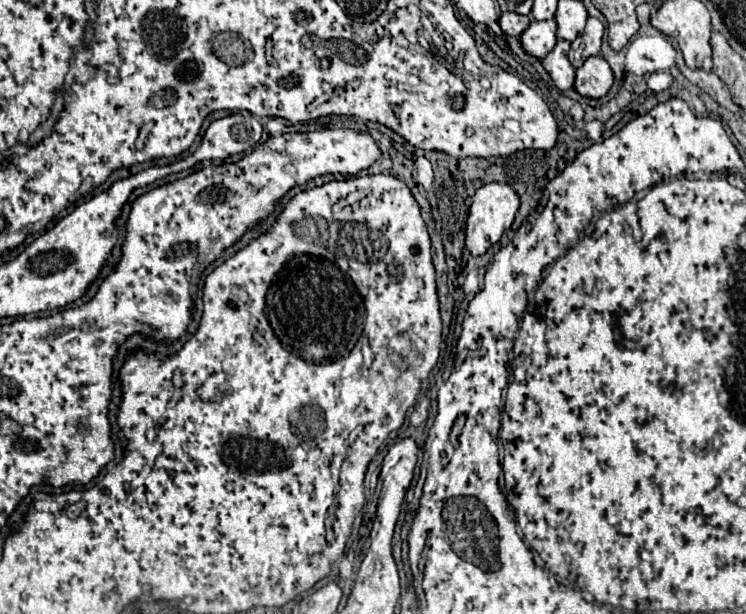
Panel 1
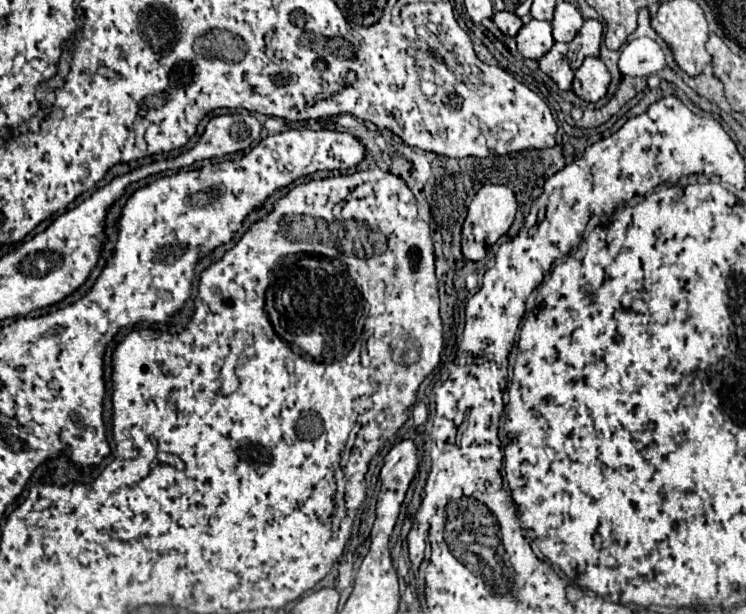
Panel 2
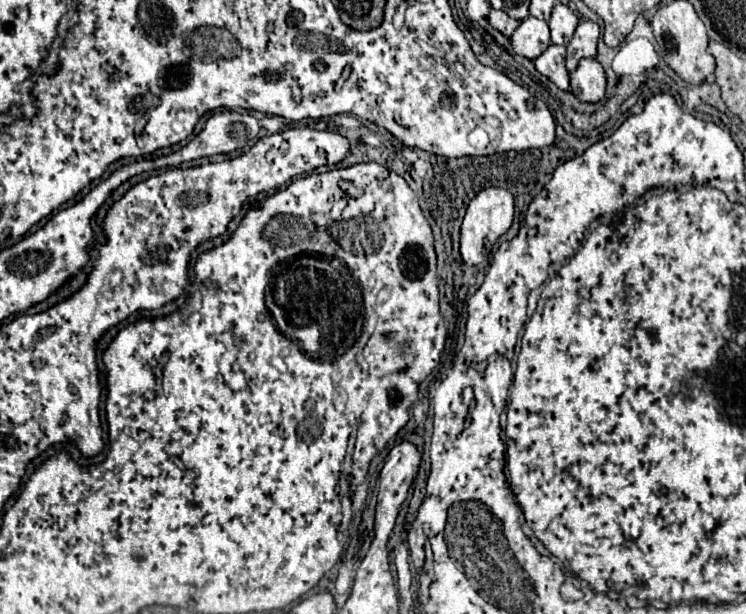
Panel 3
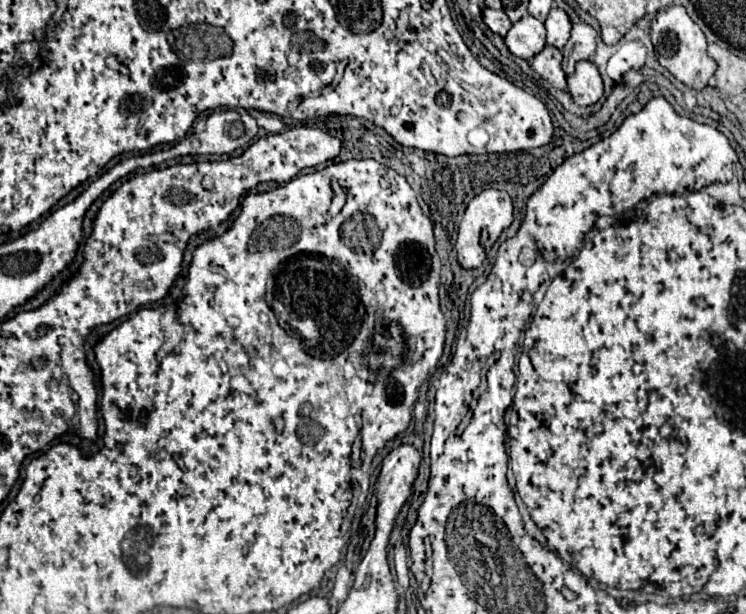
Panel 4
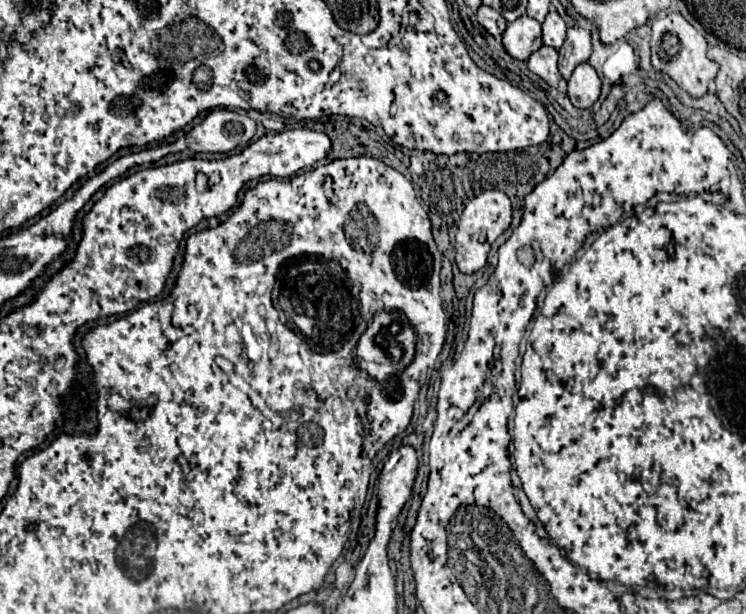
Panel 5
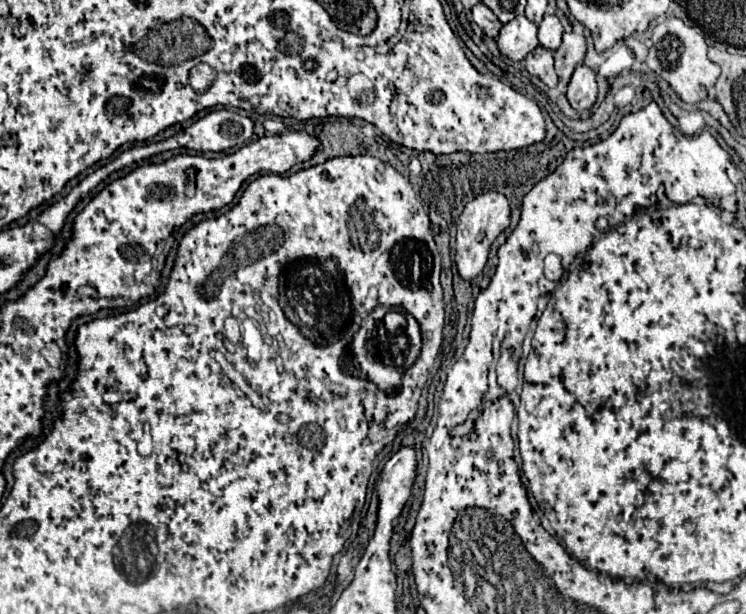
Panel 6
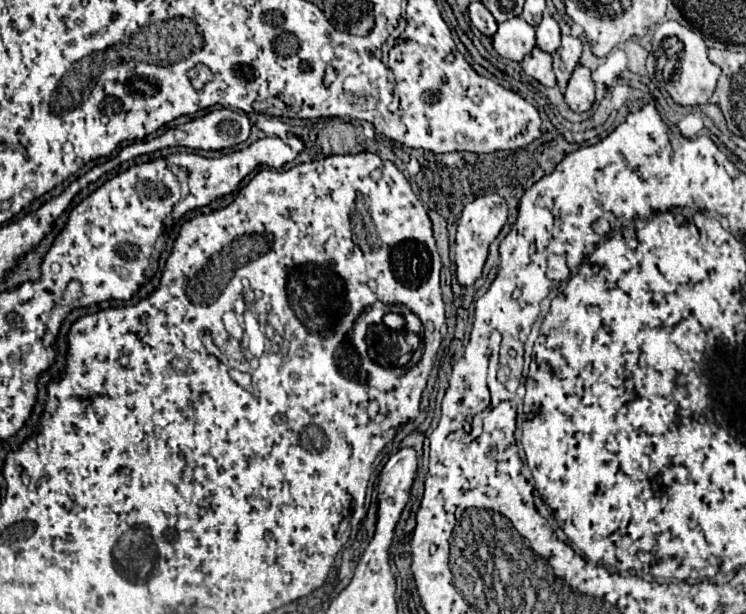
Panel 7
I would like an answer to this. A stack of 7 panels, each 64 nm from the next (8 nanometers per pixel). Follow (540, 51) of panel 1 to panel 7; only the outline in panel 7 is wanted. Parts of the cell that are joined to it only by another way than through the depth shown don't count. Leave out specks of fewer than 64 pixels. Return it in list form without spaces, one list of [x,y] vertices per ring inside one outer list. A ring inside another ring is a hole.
[[[514,16],[512,20],[498,24],[496,34],[492,36],[492,46],[502,58],[520,62],[536,46],[534,26],[530,26],[524,18]]]

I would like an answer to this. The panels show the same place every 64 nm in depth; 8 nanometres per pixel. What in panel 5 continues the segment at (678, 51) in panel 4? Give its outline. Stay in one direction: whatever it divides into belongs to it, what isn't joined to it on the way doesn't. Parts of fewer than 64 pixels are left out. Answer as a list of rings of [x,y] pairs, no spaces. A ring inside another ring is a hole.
[[[668,14],[664,18],[656,18],[652,22],[652,66],[658,72],[668,74],[684,92],[688,92],[692,98],[700,98],[708,92],[710,80],[716,78],[718,64],[708,60],[706,56],[706,40],[704,36],[684,20],[682,14]]]

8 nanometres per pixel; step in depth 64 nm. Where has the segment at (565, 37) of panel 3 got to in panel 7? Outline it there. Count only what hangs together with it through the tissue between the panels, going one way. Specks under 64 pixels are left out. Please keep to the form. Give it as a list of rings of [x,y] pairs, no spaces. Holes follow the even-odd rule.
[[[544,14],[542,22],[536,26],[536,46],[548,54],[556,52],[560,46],[560,28],[550,14]]]

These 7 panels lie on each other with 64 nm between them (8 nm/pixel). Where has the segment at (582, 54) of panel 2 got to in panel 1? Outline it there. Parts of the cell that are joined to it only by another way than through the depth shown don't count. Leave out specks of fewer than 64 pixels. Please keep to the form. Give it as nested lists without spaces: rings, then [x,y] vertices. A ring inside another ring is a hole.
[[[588,18],[588,22],[586,22],[584,30],[580,32],[580,36],[570,44],[570,52],[568,52],[570,64],[574,68],[580,68],[586,58],[598,56],[602,36],[604,36],[604,24],[598,18]]]

